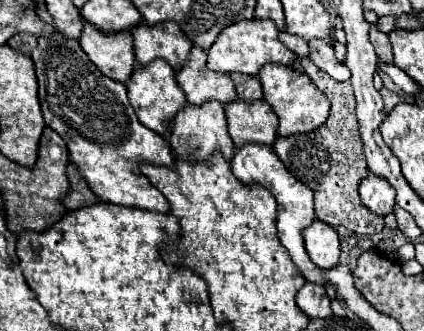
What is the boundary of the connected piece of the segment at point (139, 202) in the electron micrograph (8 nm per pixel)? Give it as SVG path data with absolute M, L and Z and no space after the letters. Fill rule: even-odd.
M58 30L46 38L38 38L30 56L36 68L44 124L64 138L70 162L76 164L92 192L110 204L168 214L166 198L148 182L138 166L142 160L156 166L172 166L172 150L160 134L138 122L128 102L126 86L108 80L84 54L78 40L58 34Z

